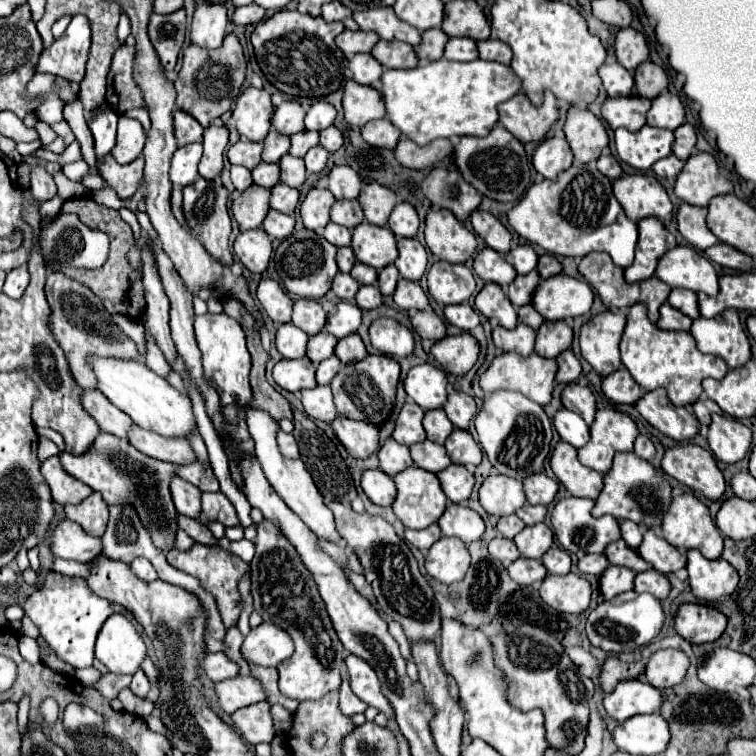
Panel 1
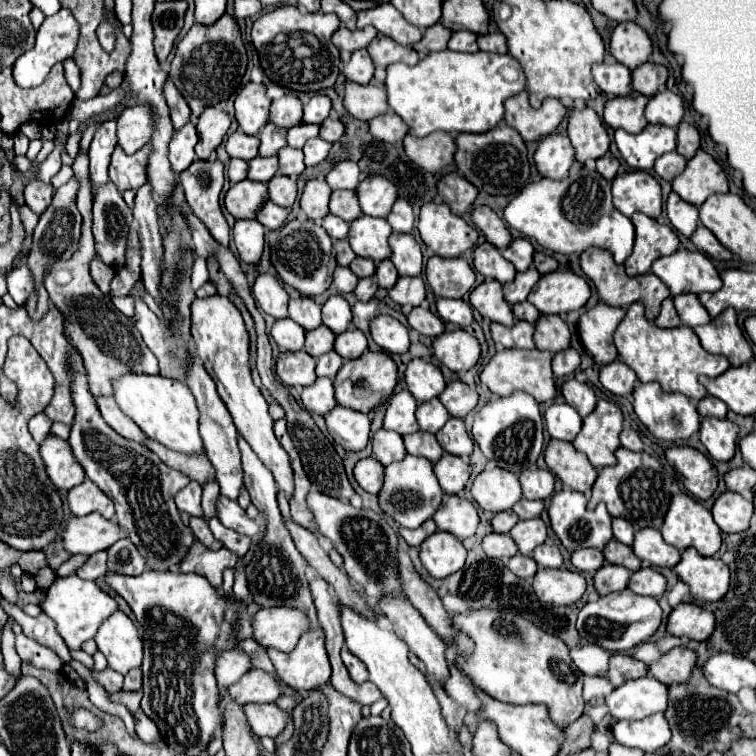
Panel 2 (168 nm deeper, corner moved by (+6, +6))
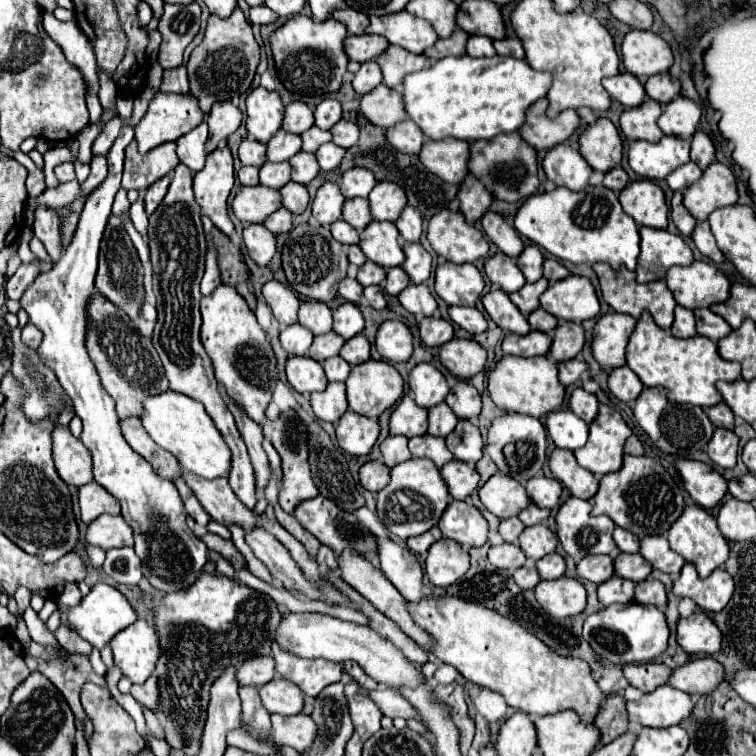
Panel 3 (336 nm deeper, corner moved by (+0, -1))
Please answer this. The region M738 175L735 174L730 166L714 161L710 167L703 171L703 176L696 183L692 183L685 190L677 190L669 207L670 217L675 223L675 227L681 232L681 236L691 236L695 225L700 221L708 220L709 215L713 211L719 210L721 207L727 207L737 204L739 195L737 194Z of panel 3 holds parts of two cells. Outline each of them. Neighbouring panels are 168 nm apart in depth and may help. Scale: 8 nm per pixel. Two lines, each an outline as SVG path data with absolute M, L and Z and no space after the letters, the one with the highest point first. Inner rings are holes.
M714 161L699 181L683 190L685 208L700 222L721 207L737 204L737 178L730 166Z
M677 190L674 193L669 210L669 215L673 220L673 223L675 223L675 227L681 232L681 236L685 238L686 236L691 236L691 232L698 221L693 218L693 215L689 213L683 204L683 190Z

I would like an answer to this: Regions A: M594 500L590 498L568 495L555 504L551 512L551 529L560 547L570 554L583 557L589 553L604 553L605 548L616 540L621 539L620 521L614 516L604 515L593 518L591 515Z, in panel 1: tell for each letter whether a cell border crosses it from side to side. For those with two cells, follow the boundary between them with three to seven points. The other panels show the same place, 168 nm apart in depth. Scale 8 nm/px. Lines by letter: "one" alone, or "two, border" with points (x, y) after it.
A: one

